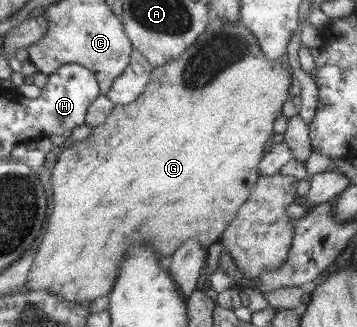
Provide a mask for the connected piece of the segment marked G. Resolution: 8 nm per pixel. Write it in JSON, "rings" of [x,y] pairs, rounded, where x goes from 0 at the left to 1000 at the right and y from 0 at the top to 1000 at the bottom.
{"rings":[[[611,55],[591,61],[577,80],[577,92],[555,110],[543,138],[521,150],[504,174],[429,208],[420,248],[370,315],[322,318],[303,346],[297,370],[258,388],[258,407],[241,425],[213,431],[207,446],[168,465],[148,523],[140,529],[151,606],[151,636],[140,670],[134,670],[140,694],[129,694],[129,713],[123,713],[118,749],[112,749],[112,774],[101,774],[92,795],[70,893],[137,890],[143,902],[168,905],[196,927],[230,930],[235,942],[249,945],[252,927],[269,908],[303,908],[311,896],[331,826],[336,826],[331,804],[342,804],[342,780],[353,780],[353,755],[364,755],[370,743],[415,737],[426,758],[437,761],[434,774],[440,774],[445,798],[468,804],[527,731],[549,731],[577,758],[613,740],[622,713],[658,670],[672,630],[689,618],[723,554],[723,505],[739,480],[739,443],[770,407],[762,382],[773,361],[790,352],[790,321],[812,303],[812,278],[807,281],[807,272],[815,269],[812,229],[821,223],[807,187],[751,183],[739,153],[717,128],[717,110],[678,67],[639,67]]]}

